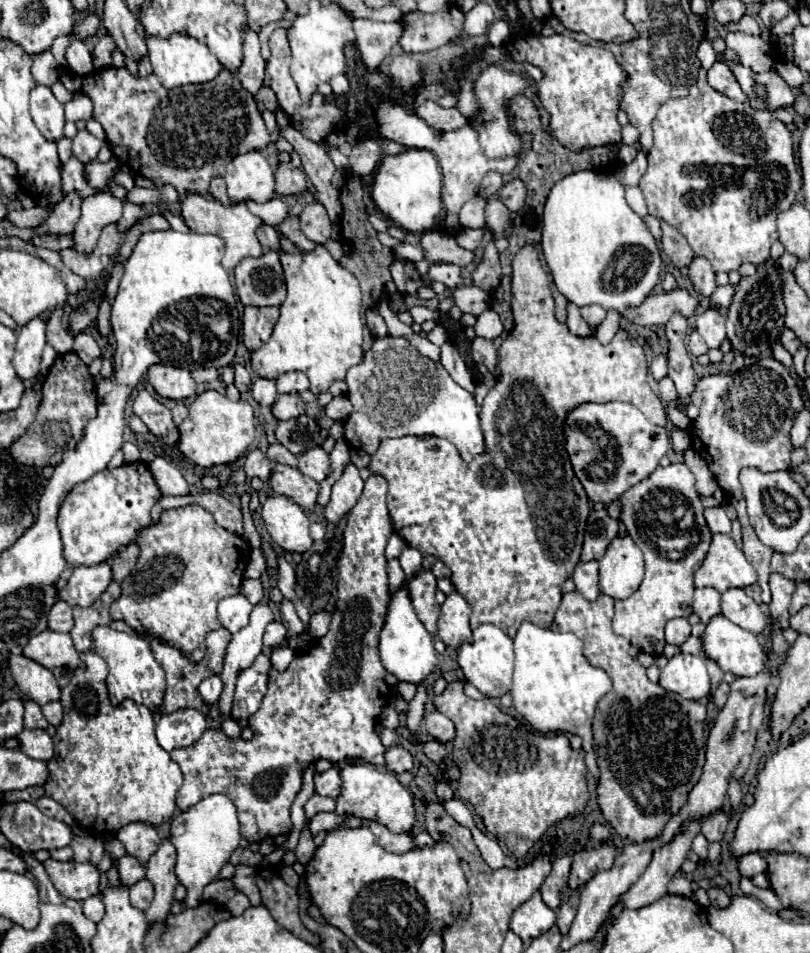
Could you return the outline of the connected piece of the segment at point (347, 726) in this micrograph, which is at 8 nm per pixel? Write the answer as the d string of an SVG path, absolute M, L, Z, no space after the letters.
M370 475L366 479L364 491L358 503L348 513L348 521L344 529L344 547L338 559L338 601L328 633L322 639L318 639L308 653L296 655L288 665L288 669L284 671L276 671L274 667L270 669L268 691L260 703L260 709L252 717L248 717L248 725L254 731L254 737L250 741L244 741L240 737L228 739L220 729L206 729L200 741L184 749L174 749L170 753L184 773L184 785L176 797L176 805L180 811L190 809L202 797L208 797L212 793L222 793L230 797L238 809L242 837L254 843L266 837L290 833L292 829L290 805L302 787L304 771L316 759L328 759L332 765L338 765L346 759L360 759L384 767L386 747L382 745L380 735L376 733L376 721L382 713L382 707L388 703L384 691L390 691L390 687L384 681L388 671L382 667L378 657L378 637L390 601L384 549L388 537L394 531L386 507L386 493L388 493L388 483L382 475Z

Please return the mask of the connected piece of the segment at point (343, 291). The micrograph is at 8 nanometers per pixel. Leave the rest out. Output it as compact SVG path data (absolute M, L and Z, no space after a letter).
M318 245L310 253L280 253L280 263L284 267L288 295L280 305L280 319L274 327L270 341L252 353L252 369L260 377L268 379L276 379L286 371L302 371L310 379L310 391L318 395L328 391L332 381L344 379L346 371L362 361L362 293L358 287L358 279L340 263L336 263L324 245Z

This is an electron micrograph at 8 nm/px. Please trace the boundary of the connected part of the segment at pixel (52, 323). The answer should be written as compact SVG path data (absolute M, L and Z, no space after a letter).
M62 309L52 311L52 315L50 315L50 319L48 319L48 343L50 343L60 355L64 355L64 353L70 353L70 351L72 351L74 337L64 331L60 319L62 319Z

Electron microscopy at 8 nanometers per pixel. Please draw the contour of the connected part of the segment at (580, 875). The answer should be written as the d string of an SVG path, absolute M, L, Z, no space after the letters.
M602 845L600 849L582 849L572 857L572 869L570 869L570 889L580 889L586 885L588 879L592 879L598 871L610 869L612 861L616 859L618 849L610 845Z

